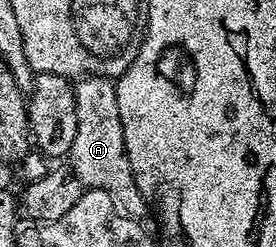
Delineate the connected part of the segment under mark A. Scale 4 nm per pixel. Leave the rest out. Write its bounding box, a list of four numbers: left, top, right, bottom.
[67,76,147,220]

